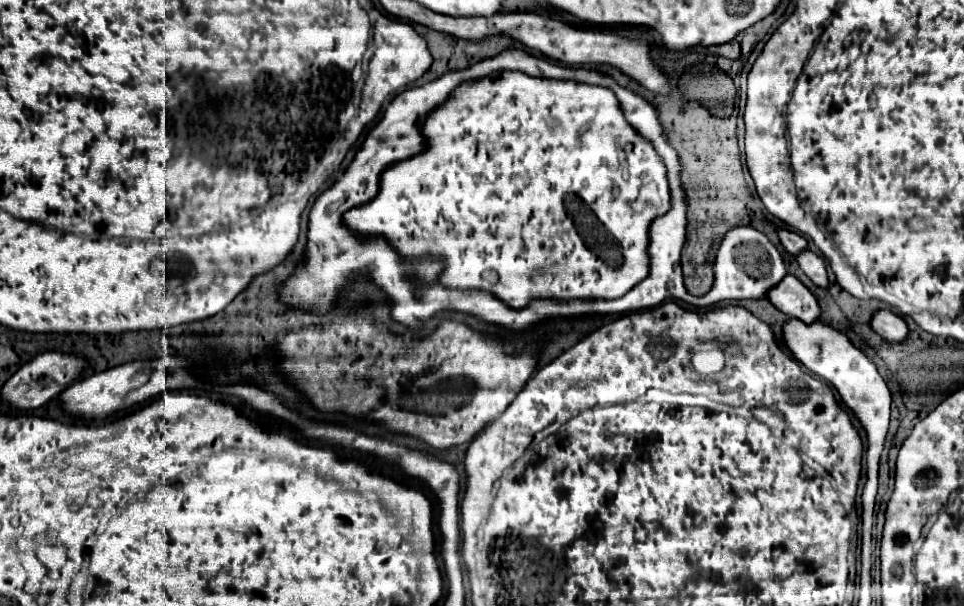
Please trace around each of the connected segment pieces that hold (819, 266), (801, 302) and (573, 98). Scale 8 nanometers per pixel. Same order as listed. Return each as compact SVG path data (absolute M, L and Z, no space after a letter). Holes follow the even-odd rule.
M805 249L801 251L801 255L795 257L799 267L803 269L803 273L819 287L827 287L827 271L825 271L825 263L821 257L817 257L813 251Z
M787 275L785 279L781 279L781 283L773 287L773 291L769 291L767 299L787 317L797 317L797 319L803 319L805 323L811 323L819 317L819 305L815 297L793 275Z
M505 71L495 73L491 77L473 81L469 85L459 87L447 103L437 107L429 113L427 123L423 125L423 135L427 137L427 151L415 155L413 159L399 161L391 165L381 175L379 195L363 205L355 207L345 213L345 223L357 231L359 235L383 235L405 259L413 259L419 255L437 255L445 261L445 271L441 273L441 283L447 287L457 289L483 289L497 295L509 307L521 309L535 297L559 297L559 299L573 299L573 297L601 297L601 299L615 299L625 295L633 285L649 273L649 257L647 257L647 231L655 217L667 213L669 209L669 187L667 187L667 169L661 163L655 149L649 145L647 139L637 135L629 123L625 121L615 95L605 87L595 85L581 85L573 81L557 81L557 79L537 79L523 75L519 71ZM655 183L661 203L653 205L647 203L645 207L637 209L635 201L643 187Z

